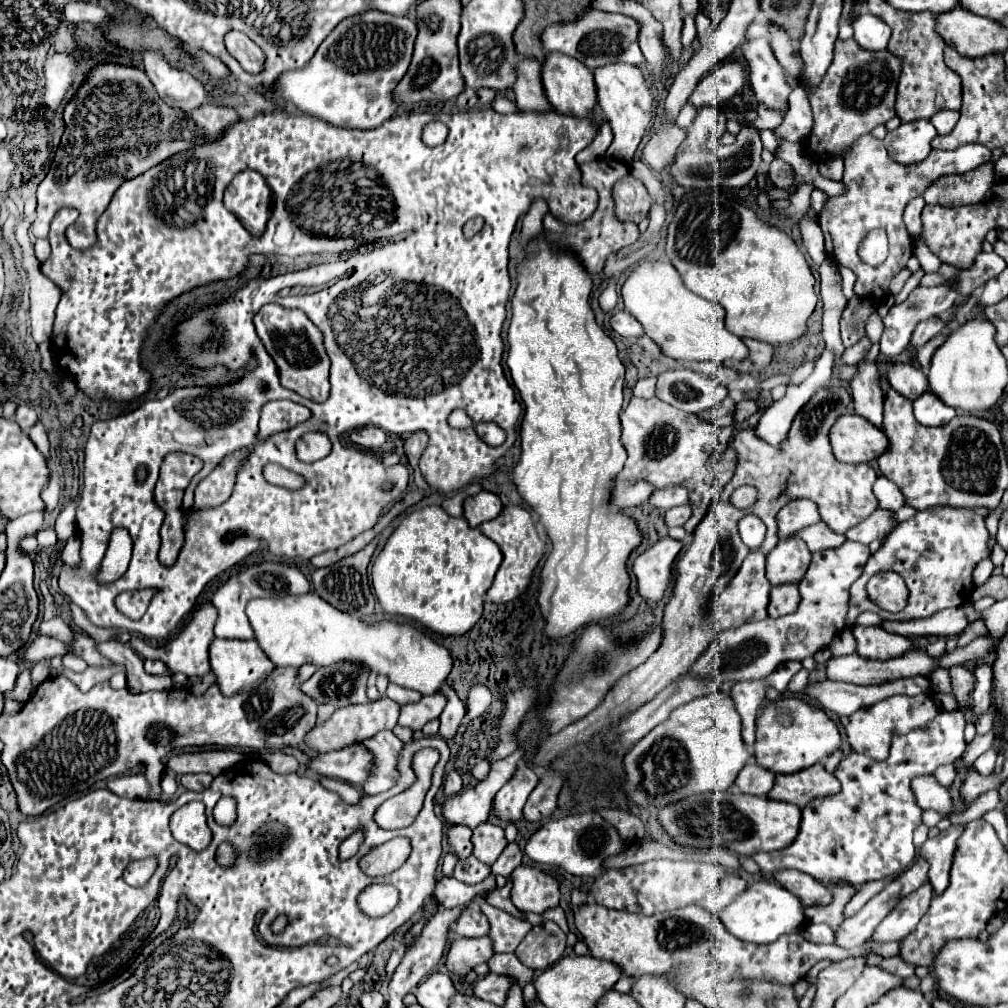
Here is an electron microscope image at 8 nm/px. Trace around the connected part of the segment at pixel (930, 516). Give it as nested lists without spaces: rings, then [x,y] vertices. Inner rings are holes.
[[[931,507],[923,509],[907,521],[901,521],[883,545],[869,557],[863,575],[851,587],[851,601],[847,613],[847,629],[853,629],[857,617],[865,611],[879,613],[887,621],[905,621],[905,619],[921,619],[937,613],[945,607],[961,607],[971,589],[971,571],[973,567],[989,557],[987,551],[989,531],[985,529],[985,521],[981,515],[969,509],[953,509],[953,507]],[[879,571],[895,571],[899,573],[909,587],[907,607],[899,613],[889,613],[879,609],[867,595],[867,581]]]

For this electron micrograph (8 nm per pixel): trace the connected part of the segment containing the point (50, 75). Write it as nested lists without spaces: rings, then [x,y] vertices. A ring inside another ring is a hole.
[[[53,55],[45,61],[45,103],[57,109],[67,99],[67,91],[73,81],[75,59],[67,55]]]

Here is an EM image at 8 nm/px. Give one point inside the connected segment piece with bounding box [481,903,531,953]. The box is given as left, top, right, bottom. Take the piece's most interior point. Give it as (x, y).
(506, 932)

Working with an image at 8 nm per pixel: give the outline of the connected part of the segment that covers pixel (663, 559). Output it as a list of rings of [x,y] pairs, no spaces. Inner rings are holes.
[[[671,537],[657,541],[651,549],[637,557],[633,563],[633,573],[639,583],[639,593],[647,603],[659,603],[671,583],[673,563],[681,551],[683,543]]]

